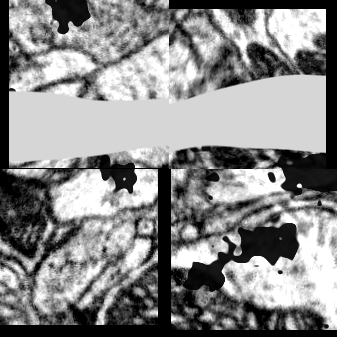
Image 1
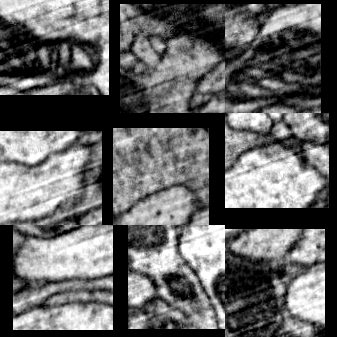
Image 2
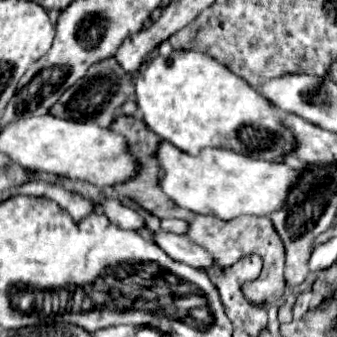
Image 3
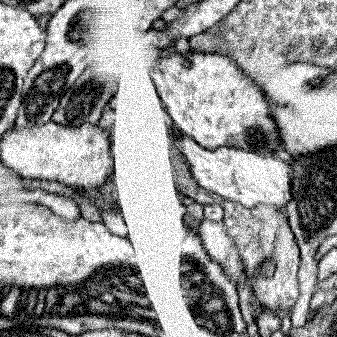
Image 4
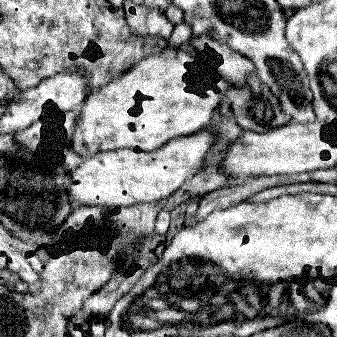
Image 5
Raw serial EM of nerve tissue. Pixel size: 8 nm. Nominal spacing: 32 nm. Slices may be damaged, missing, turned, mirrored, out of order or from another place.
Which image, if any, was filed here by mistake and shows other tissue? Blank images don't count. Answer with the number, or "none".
none

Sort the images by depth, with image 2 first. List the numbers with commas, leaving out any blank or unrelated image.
2, 5, 1, 4, 3

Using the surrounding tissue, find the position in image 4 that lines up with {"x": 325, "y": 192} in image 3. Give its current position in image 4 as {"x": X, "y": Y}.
{"x": 330, "y": 189}

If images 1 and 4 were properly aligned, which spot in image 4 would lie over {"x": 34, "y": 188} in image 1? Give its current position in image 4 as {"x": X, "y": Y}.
{"x": 294, "y": 159}

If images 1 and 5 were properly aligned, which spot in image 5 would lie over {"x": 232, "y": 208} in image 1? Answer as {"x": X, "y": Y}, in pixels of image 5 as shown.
{"x": 238, "y": 183}

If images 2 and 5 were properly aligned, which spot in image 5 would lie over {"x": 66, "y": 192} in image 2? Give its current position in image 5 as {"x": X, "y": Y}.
{"x": 191, "y": 173}

